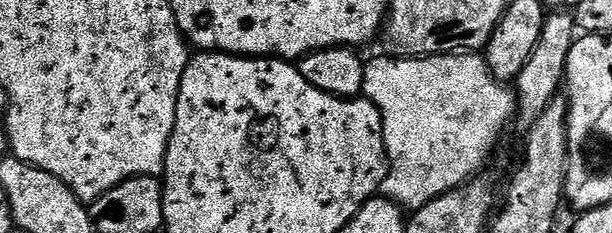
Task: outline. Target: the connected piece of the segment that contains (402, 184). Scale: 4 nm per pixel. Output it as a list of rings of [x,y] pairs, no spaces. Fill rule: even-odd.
[[[452,53],[450,55],[428,55],[426,57],[390,57],[391,59],[370,59],[365,63],[365,81],[363,82],[363,95],[383,116],[383,144],[387,150],[387,175],[383,179],[382,194],[408,212],[414,213],[420,207],[433,201],[439,195],[449,193],[453,188],[474,179],[487,163],[491,150],[499,143],[503,135],[503,126],[517,115],[517,95],[510,86],[496,81],[489,73],[486,58],[479,53]]]

